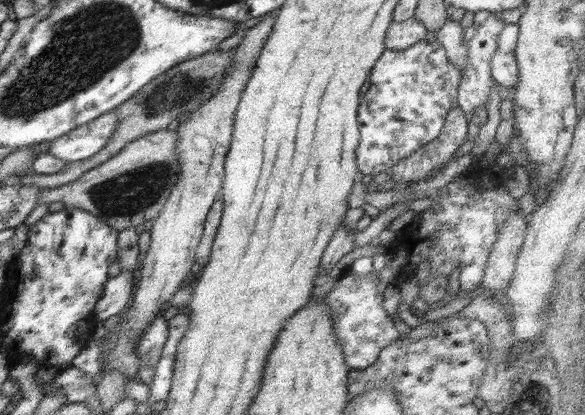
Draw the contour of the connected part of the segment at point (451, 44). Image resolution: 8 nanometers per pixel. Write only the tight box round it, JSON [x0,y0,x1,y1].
[435,16,469,71]

